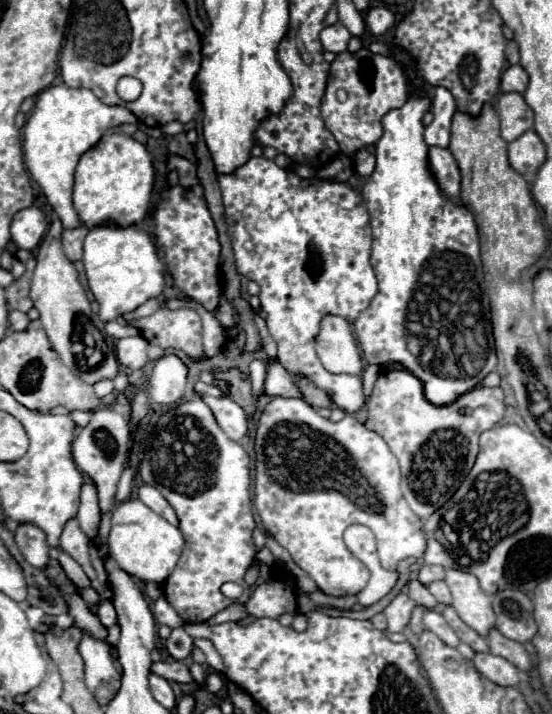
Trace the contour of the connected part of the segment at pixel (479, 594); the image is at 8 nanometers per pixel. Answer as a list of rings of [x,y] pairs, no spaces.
[[[445,570],[445,582],[453,594],[453,608],[459,618],[471,626],[477,634],[487,636],[495,626],[495,614],[491,610],[491,598],[481,590],[479,580],[461,570]]]

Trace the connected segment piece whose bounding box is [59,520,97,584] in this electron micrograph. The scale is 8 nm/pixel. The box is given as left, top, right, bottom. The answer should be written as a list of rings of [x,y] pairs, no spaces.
[[[77,520],[67,522],[67,526],[61,534],[61,540],[59,540],[59,548],[63,552],[67,552],[75,562],[79,562],[85,568],[85,572],[89,574],[89,578],[93,580],[93,584],[97,584],[95,570],[89,562],[89,542],[87,542],[87,536],[83,534],[83,530],[79,528]]]

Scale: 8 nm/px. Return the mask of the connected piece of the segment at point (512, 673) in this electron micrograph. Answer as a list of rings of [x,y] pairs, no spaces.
[[[477,652],[473,658],[473,666],[491,682],[499,686],[517,686],[519,676],[517,668],[501,656],[493,656],[489,652]]]

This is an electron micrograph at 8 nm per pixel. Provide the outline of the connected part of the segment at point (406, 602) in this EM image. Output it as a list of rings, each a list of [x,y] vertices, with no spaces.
[[[401,592],[393,598],[393,602],[383,610],[387,624],[389,624],[389,632],[403,632],[403,628],[407,626],[411,612],[415,608],[415,602],[407,596],[407,592]]]

